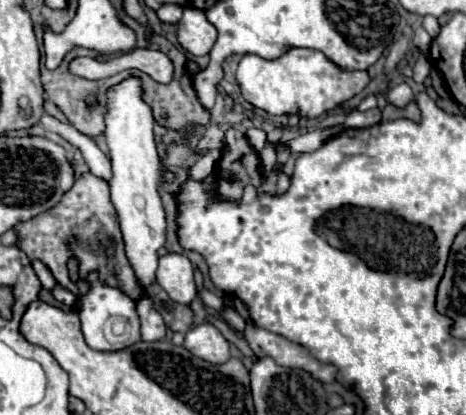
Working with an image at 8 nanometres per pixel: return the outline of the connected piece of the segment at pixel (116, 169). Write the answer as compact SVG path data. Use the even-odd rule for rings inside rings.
M127 76L119 84L107 90L105 104L105 142L109 146L109 160L113 168L111 186L111 202L117 210L127 258L141 282L141 286L149 286L155 282L157 270L157 248L165 244L165 212L161 206L161 198L157 192L159 186L159 154L153 138L153 112L149 104L143 100L141 78Z

